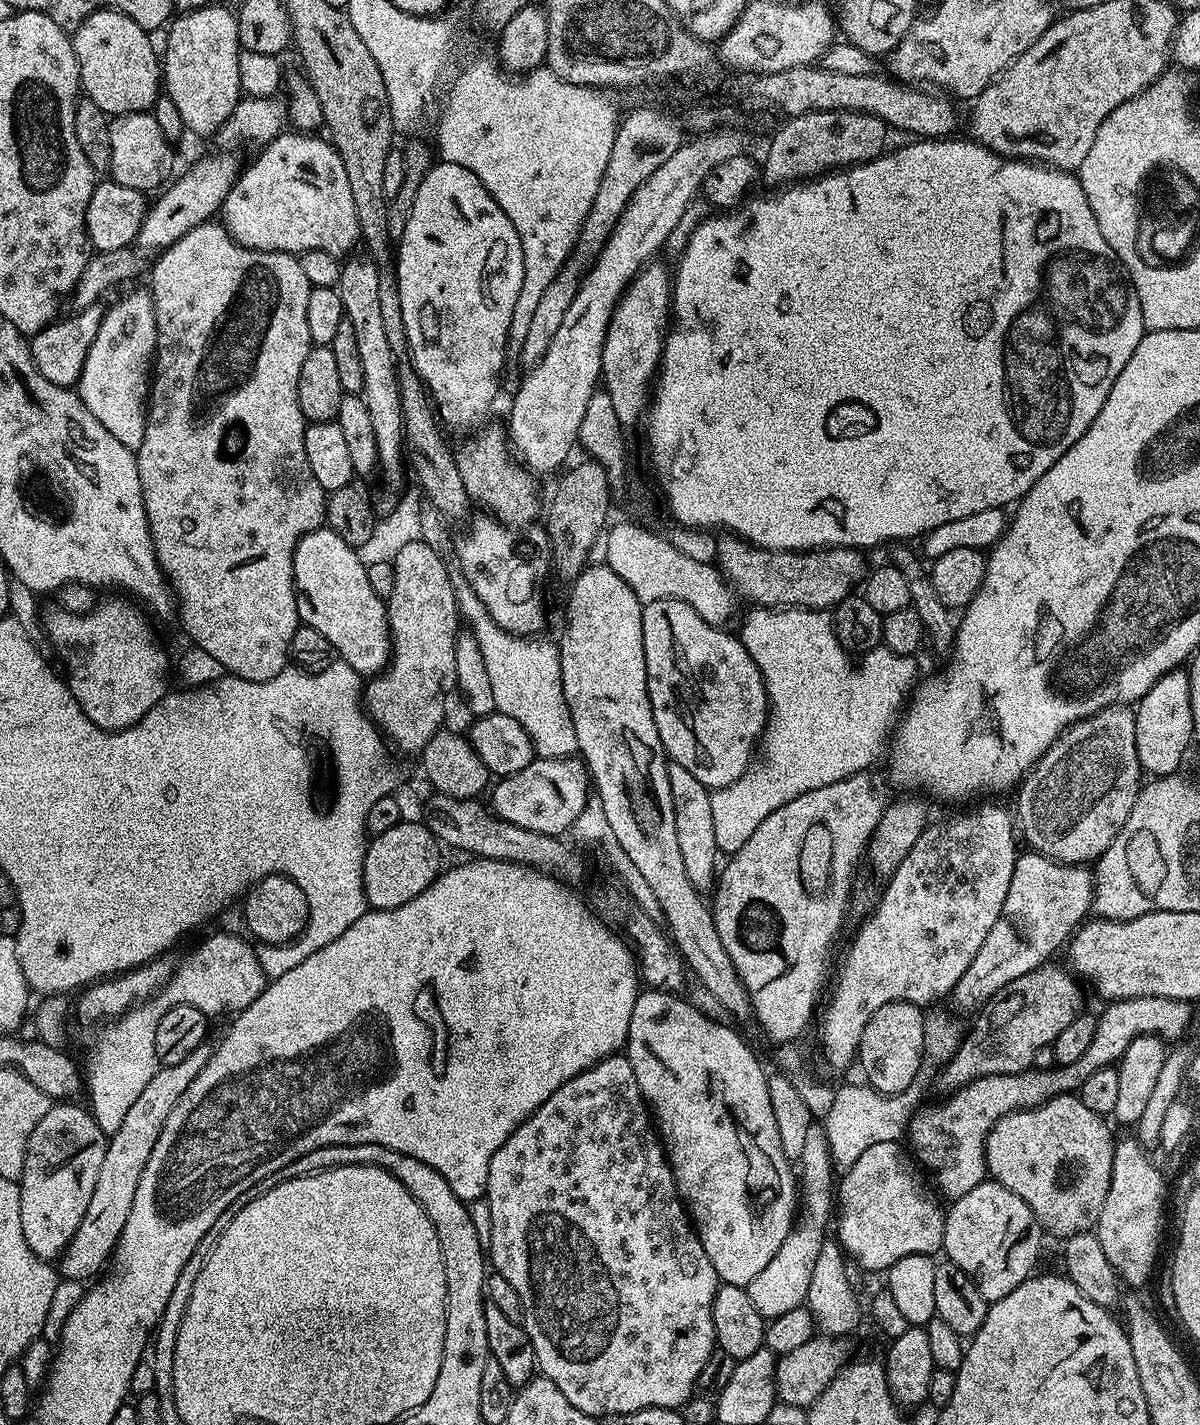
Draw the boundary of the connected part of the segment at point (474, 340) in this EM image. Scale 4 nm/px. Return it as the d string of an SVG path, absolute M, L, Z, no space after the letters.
M433 163L431 170L422 178L422 186L418 186L418 194L414 198L414 206L410 206L410 218L406 222L406 230L398 242L398 251L395 253L395 268L397 276L398 296L401 299L402 319L405 323L406 338L408 339L408 353L411 356L414 370L420 376L421 382L430 393L431 403L438 413L439 419L445 424L453 424L463 434L473 433L485 423L488 411L496 400L496 391L500 388L500 371L504 368L508 351L508 331L510 317L514 314L514 302L518 302L518 290L522 290L522 242L519 241L518 231L506 218L502 206L494 202L494 198L482 186L478 174L466 170L466 166Z

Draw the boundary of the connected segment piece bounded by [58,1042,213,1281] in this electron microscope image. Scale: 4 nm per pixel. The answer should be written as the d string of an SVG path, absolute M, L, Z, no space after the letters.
M205 1042L186 1054L182 1062L157 1067L150 1082L146 1082L142 1094L138 1094L138 1099L130 1105L122 1126L118 1126L118 1130L108 1136L102 1170L98 1170L98 1182L94 1182L94 1194L90 1194L90 1206L86 1206L86 1214L74 1238L70 1238L58 1257L58 1272L63 1279L65 1276L68 1280L91 1281L105 1271L126 1224L126 1217L130 1214L130 1206L134 1206L134 1190L138 1190L138 1178L142 1178L142 1170L150 1158L150 1150L154 1150L154 1142L158 1142L158 1134L162 1134L162 1126L166 1126L170 1110L178 1102L178 1098L186 1094L186 1086L194 1082L198 1070L206 1066L212 1050L213 1045Z

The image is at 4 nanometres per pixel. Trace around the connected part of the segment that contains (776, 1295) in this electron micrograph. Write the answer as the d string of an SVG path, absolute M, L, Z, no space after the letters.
M800 1192L802 1218L800 1220L799 1217L797 1224L788 1232L774 1258L767 1263L768 1280L772 1280L772 1288L768 1288L768 1312L763 1315L764 1319L771 1320L781 1316L787 1310L799 1308L807 1301L811 1273L822 1242L826 1239L824 1230L827 1224L829 1227L833 1210L834 1200L820 1200L816 1192Z

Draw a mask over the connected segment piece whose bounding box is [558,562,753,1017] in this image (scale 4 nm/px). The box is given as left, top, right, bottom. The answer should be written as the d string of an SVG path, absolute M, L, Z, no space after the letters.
M606 562L589 563L571 581L568 592L568 613L564 616L564 633L558 636L560 665L562 666L562 694L566 694L568 717L574 722L574 734L578 734L576 752L588 768L594 792L606 810L606 822L618 838L618 846L626 850L630 862L646 878L646 886L654 894L660 907L660 916L666 931L684 961L687 971L704 983L704 988L732 1016L753 1013L748 1001L748 991L738 978L730 956L718 938L718 930L712 921L711 907L701 893L686 878L686 866L678 850L678 833L674 831L674 802L670 794L668 777L669 761L654 722L654 710L650 706L646 658L642 650L643 607L639 598L626 586Z

